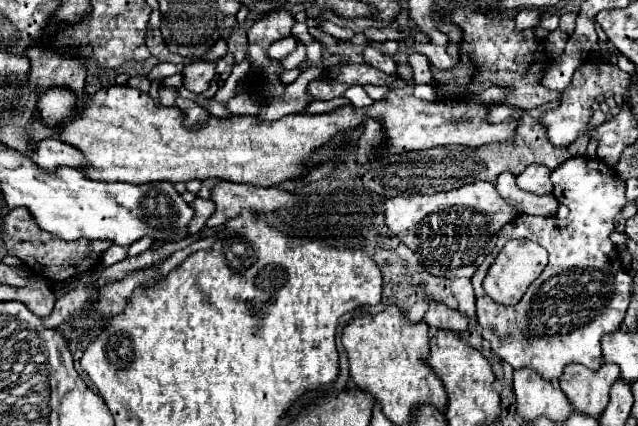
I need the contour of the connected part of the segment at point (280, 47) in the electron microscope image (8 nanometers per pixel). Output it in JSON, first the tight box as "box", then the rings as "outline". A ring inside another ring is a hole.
{"box":[268,37,298,61],"outline":[[[294,37],[280,39],[280,41],[276,41],[276,43],[272,43],[272,45],[270,45],[270,49],[268,49],[268,57],[282,61],[282,59],[284,59],[284,57],[288,57],[296,47],[298,47],[298,41],[296,41]]]}

